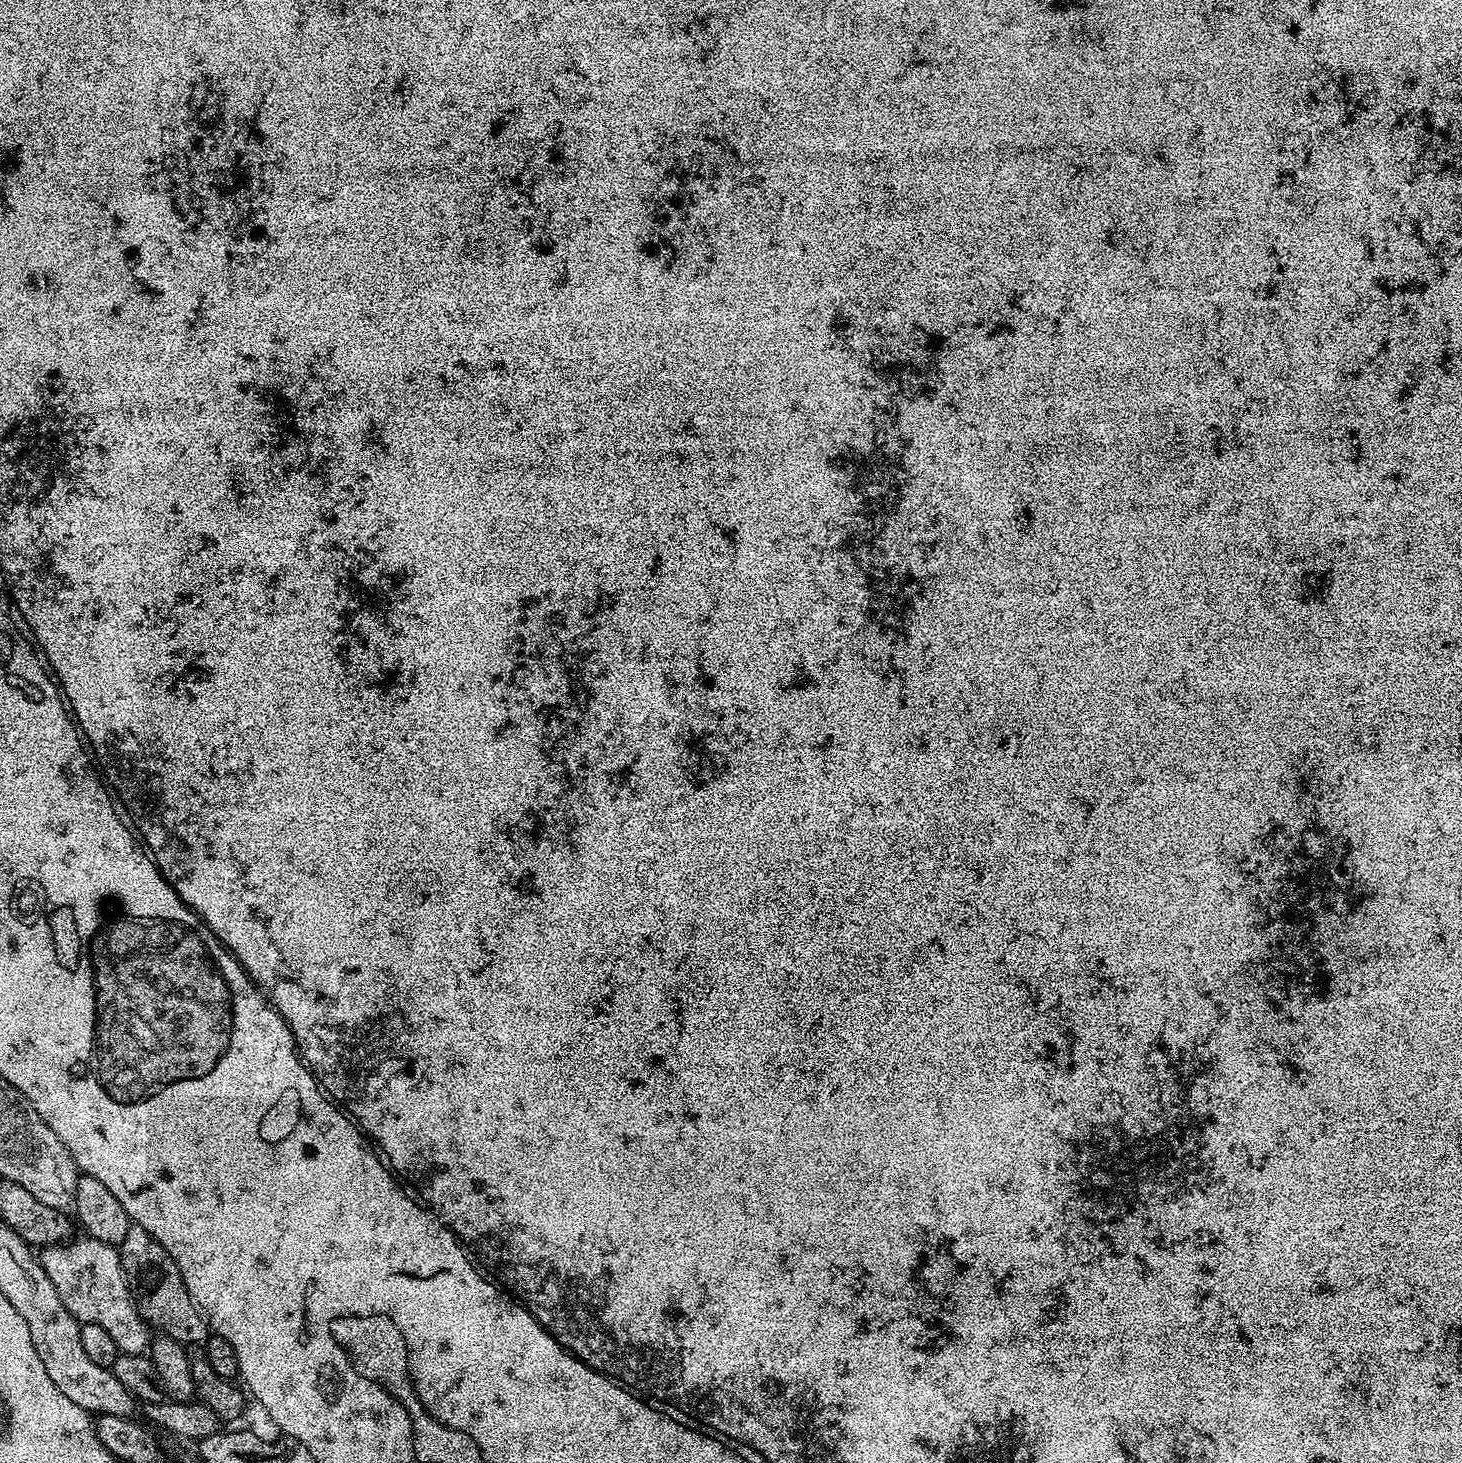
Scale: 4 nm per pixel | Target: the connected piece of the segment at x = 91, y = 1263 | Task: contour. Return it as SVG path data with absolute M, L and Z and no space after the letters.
M76 1239L51 1245L38 1256L41 1266L58 1290L62 1304L80 1324L93 1324L107 1330L110 1338L114 1338L117 1353L125 1356L145 1355L150 1348L150 1328L132 1301L119 1251L113 1245L97 1240Z

